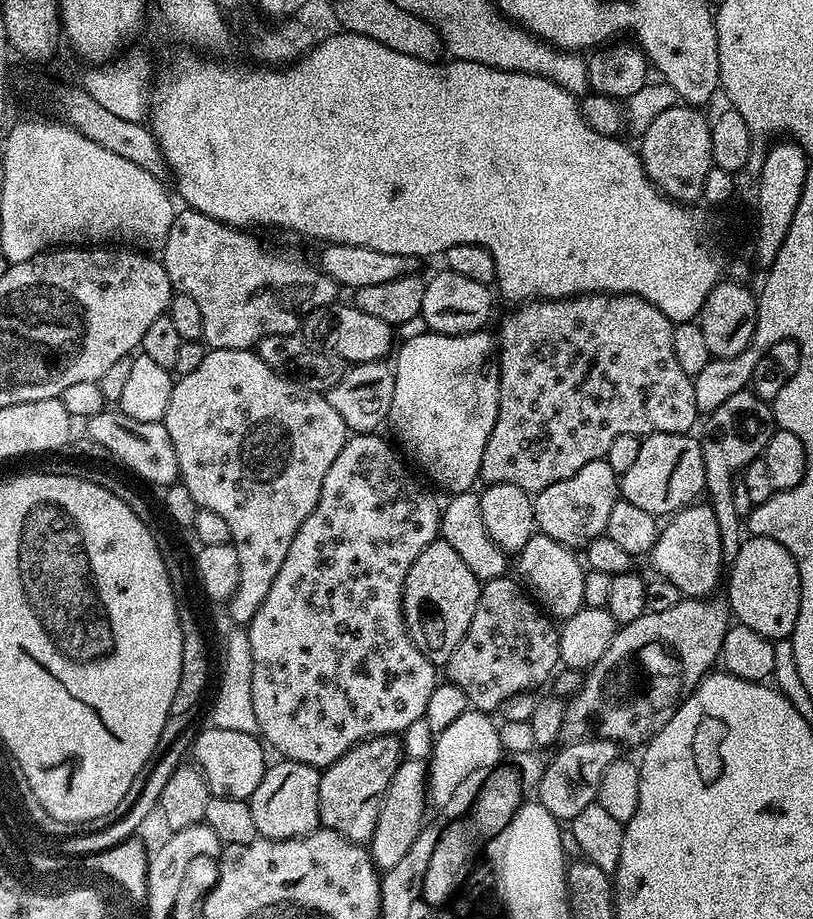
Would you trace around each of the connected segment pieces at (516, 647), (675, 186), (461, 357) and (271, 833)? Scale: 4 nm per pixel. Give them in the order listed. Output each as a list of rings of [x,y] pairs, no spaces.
[[[505,574],[481,583],[474,618],[470,618],[470,626],[462,642],[458,642],[446,665],[449,682],[472,703],[469,705],[475,711],[485,714],[499,713],[510,698],[531,693],[531,688],[546,683],[548,679],[549,683],[560,664],[559,627],[554,623],[553,617],[545,614],[539,603],[525,591],[521,581],[516,578],[511,580],[510,577],[511,575]]]
[[[677,102],[672,107],[662,110],[662,114],[658,114],[658,118],[654,118],[654,122],[650,122],[650,126],[646,126],[646,130],[639,137],[640,144],[638,143],[640,161],[644,163],[646,174],[653,184],[671,199],[685,206],[695,205],[695,200],[699,201],[703,197],[706,174],[709,174],[713,167],[712,147],[710,146],[712,125],[709,117],[704,117],[700,112],[703,111],[699,107]]]
[[[481,330],[465,336],[447,336],[427,331],[418,334],[418,338],[404,340],[394,352],[394,402],[388,418],[390,428],[396,431],[395,443],[405,453],[408,451],[420,463],[421,470],[448,494],[470,492],[477,487],[482,450],[486,450],[490,430],[494,430],[498,418],[500,358],[497,337],[490,333]]]
[[[283,758],[277,764],[269,763],[264,769],[258,790],[248,799],[250,814],[254,814],[254,826],[265,840],[293,840],[308,836],[321,827],[318,814],[318,786],[321,769]]]

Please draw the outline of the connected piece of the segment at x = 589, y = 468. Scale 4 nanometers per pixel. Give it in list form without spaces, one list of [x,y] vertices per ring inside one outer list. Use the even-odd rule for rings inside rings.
[[[607,459],[586,462],[578,474],[546,486],[546,490],[535,493],[534,514],[541,536],[554,538],[554,542],[565,544],[573,550],[584,550],[594,538],[605,535],[610,522],[610,510],[614,510],[620,496],[618,473],[610,470]]]

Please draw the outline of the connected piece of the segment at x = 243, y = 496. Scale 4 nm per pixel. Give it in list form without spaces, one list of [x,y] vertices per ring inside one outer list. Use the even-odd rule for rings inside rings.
[[[213,348],[208,351],[206,358],[202,358],[202,363],[195,370],[190,370],[190,374],[180,376],[173,383],[170,406],[166,406],[162,423],[166,426],[166,434],[170,434],[170,442],[174,442],[174,454],[178,454],[180,480],[186,486],[186,490],[190,490],[197,509],[214,510],[214,514],[220,515],[226,526],[230,526],[230,543],[238,550],[238,586],[236,593],[227,600],[226,608],[233,625],[247,626],[254,614],[258,614],[258,606],[262,606],[266,594],[270,594],[270,586],[274,586],[274,578],[278,578],[278,570],[282,570],[282,561],[290,551],[290,542],[294,542],[294,534],[298,534],[298,526],[302,526],[302,522],[310,518],[314,506],[318,506],[318,498],[322,494],[322,478],[326,478],[334,458],[342,454],[342,446],[348,444],[350,433],[346,422],[342,422],[338,410],[330,406],[325,393],[310,390],[303,384],[297,384],[295,380],[278,374],[270,366],[266,366],[266,362],[262,362],[262,358],[257,356],[255,351],[246,348]]]

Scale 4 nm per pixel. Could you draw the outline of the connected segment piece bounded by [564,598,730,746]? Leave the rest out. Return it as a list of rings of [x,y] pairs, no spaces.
[[[681,598],[665,612],[646,611],[643,616],[617,631],[614,642],[606,649],[606,654],[587,669],[581,688],[567,701],[565,729],[573,732],[573,737],[584,738],[594,730],[602,739],[612,740],[619,746],[625,744],[647,745],[653,736],[670,722],[673,712],[684,697],[694,692],[700,681],[717,667],[722,650],[722,642],[730,627],[730,609],[723,599]]]

